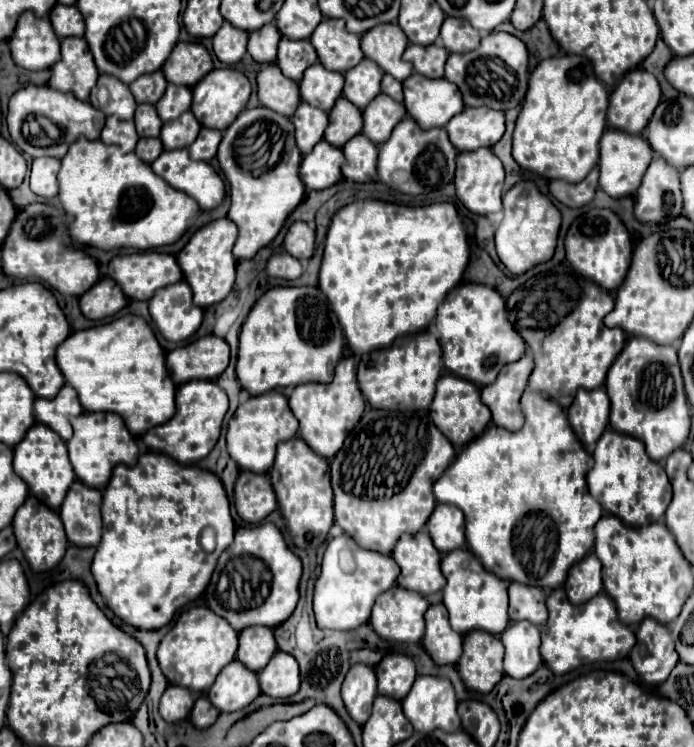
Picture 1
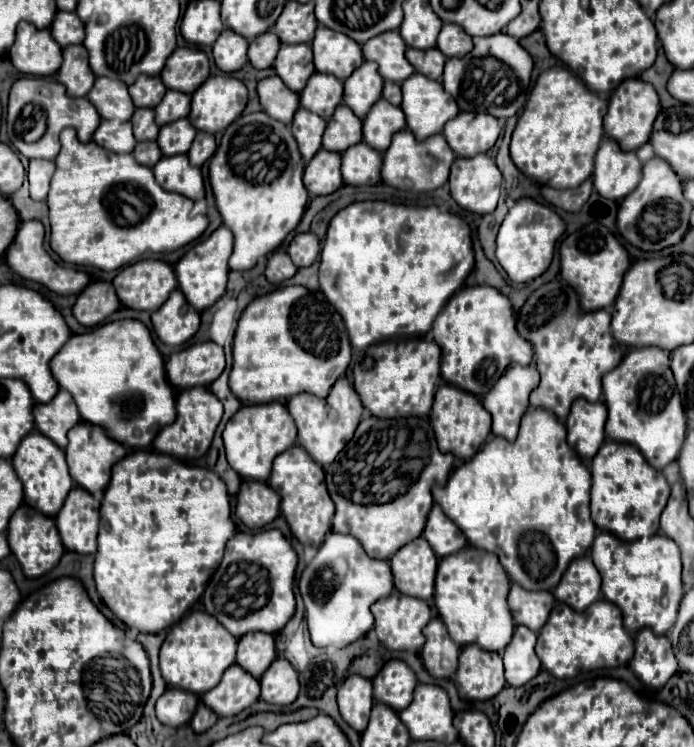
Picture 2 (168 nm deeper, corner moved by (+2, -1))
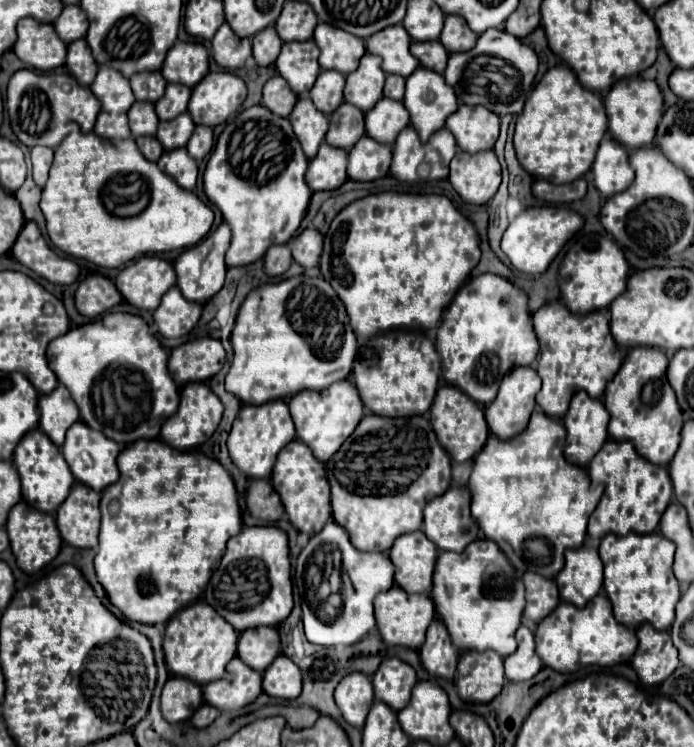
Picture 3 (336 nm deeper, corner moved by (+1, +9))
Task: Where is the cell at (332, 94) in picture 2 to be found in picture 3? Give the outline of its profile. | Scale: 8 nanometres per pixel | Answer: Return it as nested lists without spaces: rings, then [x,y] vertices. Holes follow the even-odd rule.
[[[321,70],[317,82],[309,92],[309,98],[325,116],[331,116],[331,112],[343,102],[343,88],[345,88],[345,76],[341,72]]]

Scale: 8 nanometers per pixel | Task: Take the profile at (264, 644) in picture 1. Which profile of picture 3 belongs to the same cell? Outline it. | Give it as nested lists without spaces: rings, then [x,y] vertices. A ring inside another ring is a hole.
[[[257,626],[239,636],[237,656],[257,672],[263,672],[279,654],[279,634],[271,626]]]

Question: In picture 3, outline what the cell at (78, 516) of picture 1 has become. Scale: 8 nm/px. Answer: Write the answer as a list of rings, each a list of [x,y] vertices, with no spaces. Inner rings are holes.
[[[75,484],[57,510],[57,526],[63,540],[75,548],[95,548],[99,534],[101,494],[85,484]]]

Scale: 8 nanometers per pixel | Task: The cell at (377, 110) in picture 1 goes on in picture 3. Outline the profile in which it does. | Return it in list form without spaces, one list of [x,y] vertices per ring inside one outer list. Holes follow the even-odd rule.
[[[381,98],[369,112],[365,112],[367,136],[383,144],[393,144],[397,134],[409,124],[409,114],[403,102]]]

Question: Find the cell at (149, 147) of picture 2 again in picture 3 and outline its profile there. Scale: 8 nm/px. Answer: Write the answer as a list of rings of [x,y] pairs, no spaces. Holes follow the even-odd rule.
[[[139,136],[135,142],[147,160],[157,162],[159,156],[163,154],[163,146],[159,144],[159,140],[155,136]]]

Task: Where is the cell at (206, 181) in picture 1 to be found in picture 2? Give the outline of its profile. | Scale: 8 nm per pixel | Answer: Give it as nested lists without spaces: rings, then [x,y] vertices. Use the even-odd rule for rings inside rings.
[[[186,154],[164,156],[154,168],[154,176],[162,188],[168,192],[178,192],[190,200],[204,198],[204,180],[200,168],[188,162]]]

